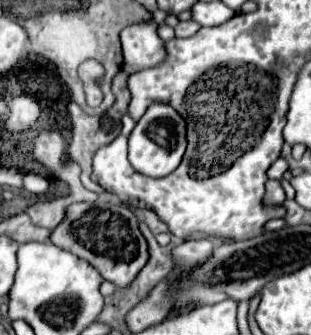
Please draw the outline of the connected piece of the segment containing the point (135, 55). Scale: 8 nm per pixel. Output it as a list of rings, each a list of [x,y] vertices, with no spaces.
[[[137,23],[125,27],[121,31],[121,43],[125,55],[125,73],[137,73],[165,61],[165,41],[157,35],[155,23]]]

